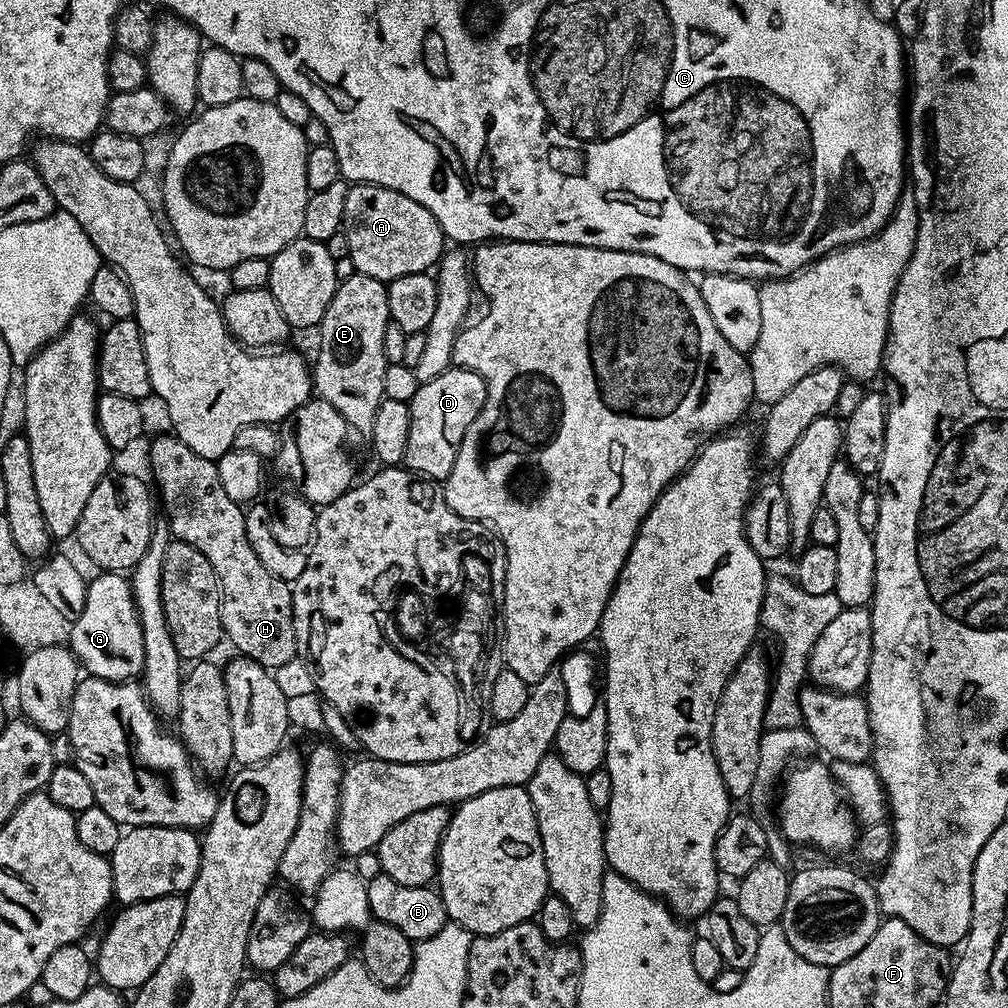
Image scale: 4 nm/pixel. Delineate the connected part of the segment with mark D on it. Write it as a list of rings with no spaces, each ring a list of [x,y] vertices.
[[[449,367],[441,376],[425,380],[419,385],[410,401],[410,438],[406,438],[406,454],[403,467],[408,471],[426,476],[430,480],[447,480],[454,470],[454,458],[470,422],[478,418],[486,402],[486,386],[477,372],[469,368]]]

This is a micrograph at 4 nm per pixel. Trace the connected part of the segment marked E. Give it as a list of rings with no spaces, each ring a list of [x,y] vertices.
[[[351,274],[339,281],[336,285],[336,293],[334,298],[330,298],[330,306],[326,306],[326,314],[322,318],[322,322],[318,325],[318,333],[320,332],[320,349],[316,352],[316,368],[314,364],[314,392],[317,397],[326,402],[330,402],[330,406],[334,406],[334,410],[338,410],[338,414],[342,414],[342,418],[348,423],[349,429],[353,433],[364,432],[371,433],[372,423],[374,422],[374,410],[378,410],[381,400],[384,399],[384,391],[382,390],[382,374],[384,373],[385,359],[382,350],[382,334],[386,334],[386,326],[389,324],[388,319],[388,285],[385,281],[378,278],[370,278],[359,274]]]

